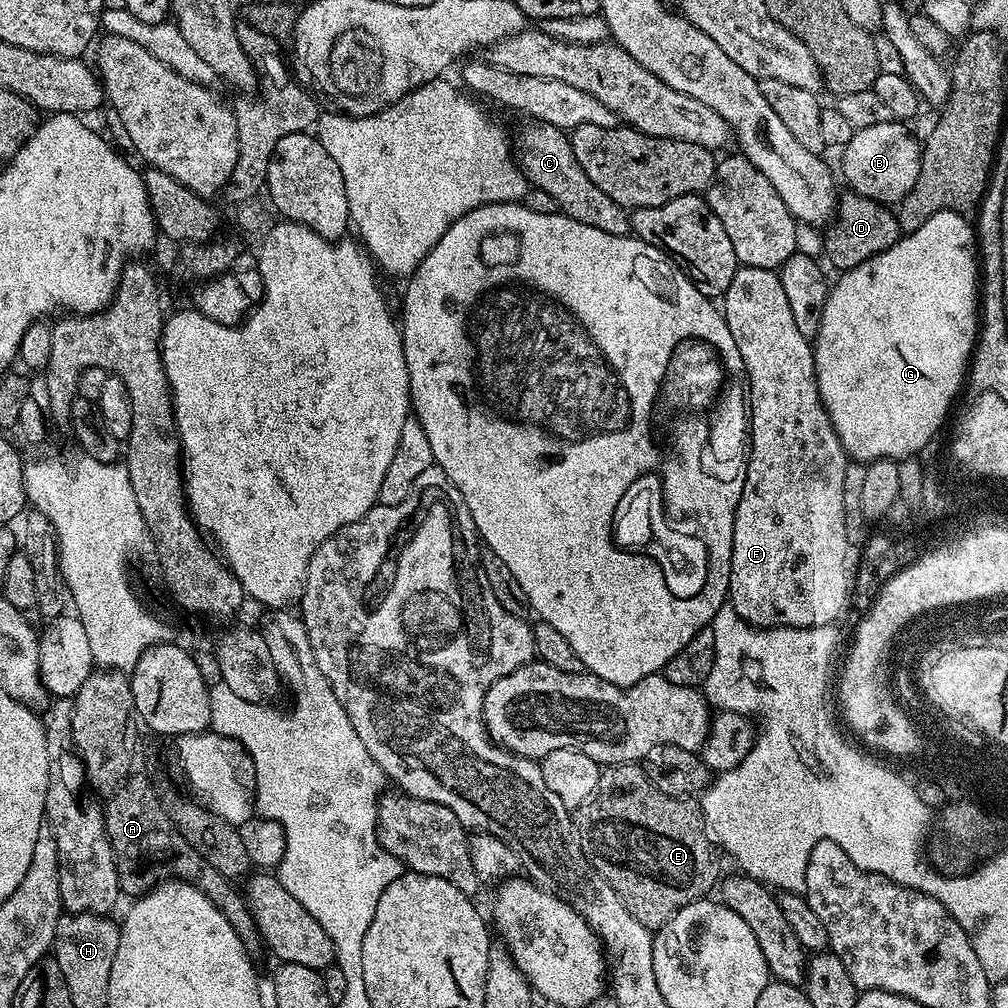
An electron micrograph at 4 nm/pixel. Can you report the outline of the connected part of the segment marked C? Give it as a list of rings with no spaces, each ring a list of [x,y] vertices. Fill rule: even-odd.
[[[539,122],[529,124],[529,128],[521,134],[520,141],[514,144],[514,159],[523,170],[529,185],[546,190],[546,194],[556,200],[557,209],[563,215],[574,218],[574,222],[586,222],[586,226],[594,226],[594,230],[606,230],[606,234],[611,236],[629,235],[629,213],[618,202],[614,202],[610,194],[602,194],[602,190],[598,190],[598,186],[586,178],[586,170],[578,166],[572,141],[565,129]]]

